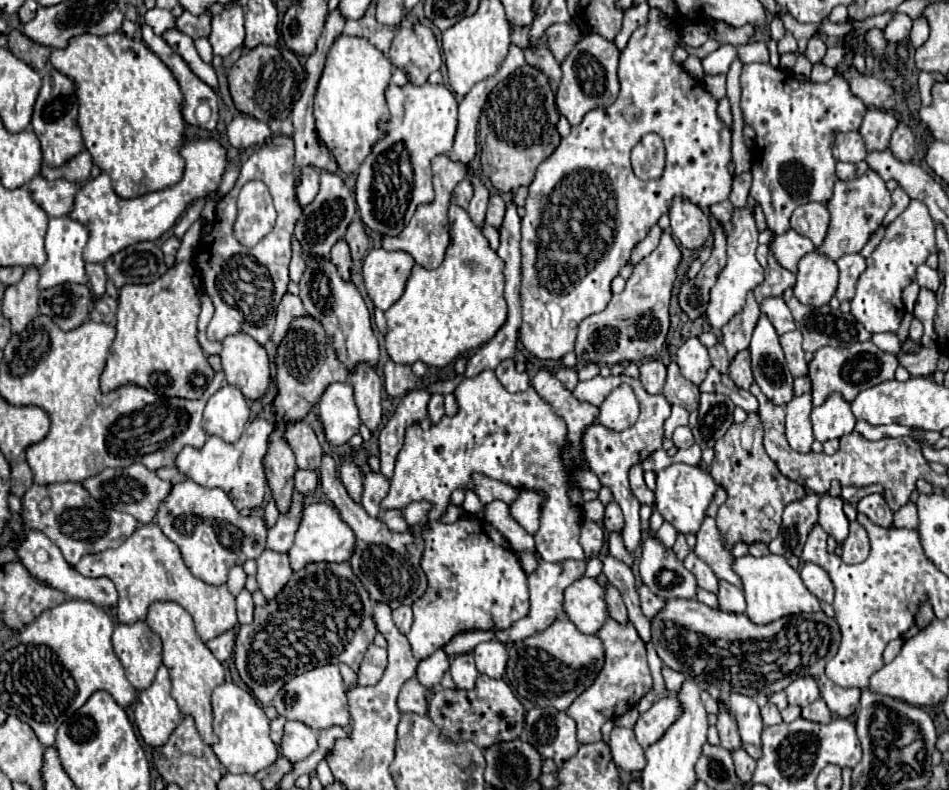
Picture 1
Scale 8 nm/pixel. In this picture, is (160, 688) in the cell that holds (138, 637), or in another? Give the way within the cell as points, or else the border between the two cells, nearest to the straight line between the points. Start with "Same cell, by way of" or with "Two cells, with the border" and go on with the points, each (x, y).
Two cells, with the border (137, 693), (140, 693), (142, 690), (148, 688), (150, 684), (152, 684), (155, 678), (155, 673), (158, 671), (158, 668), (162, 665)

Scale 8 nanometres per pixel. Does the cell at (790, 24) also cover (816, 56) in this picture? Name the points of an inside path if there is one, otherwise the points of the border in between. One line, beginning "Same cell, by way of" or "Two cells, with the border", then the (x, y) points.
Two cells, with the border (804, 55), (808, 40), (810, 40), (812, 36), (819, 34)

